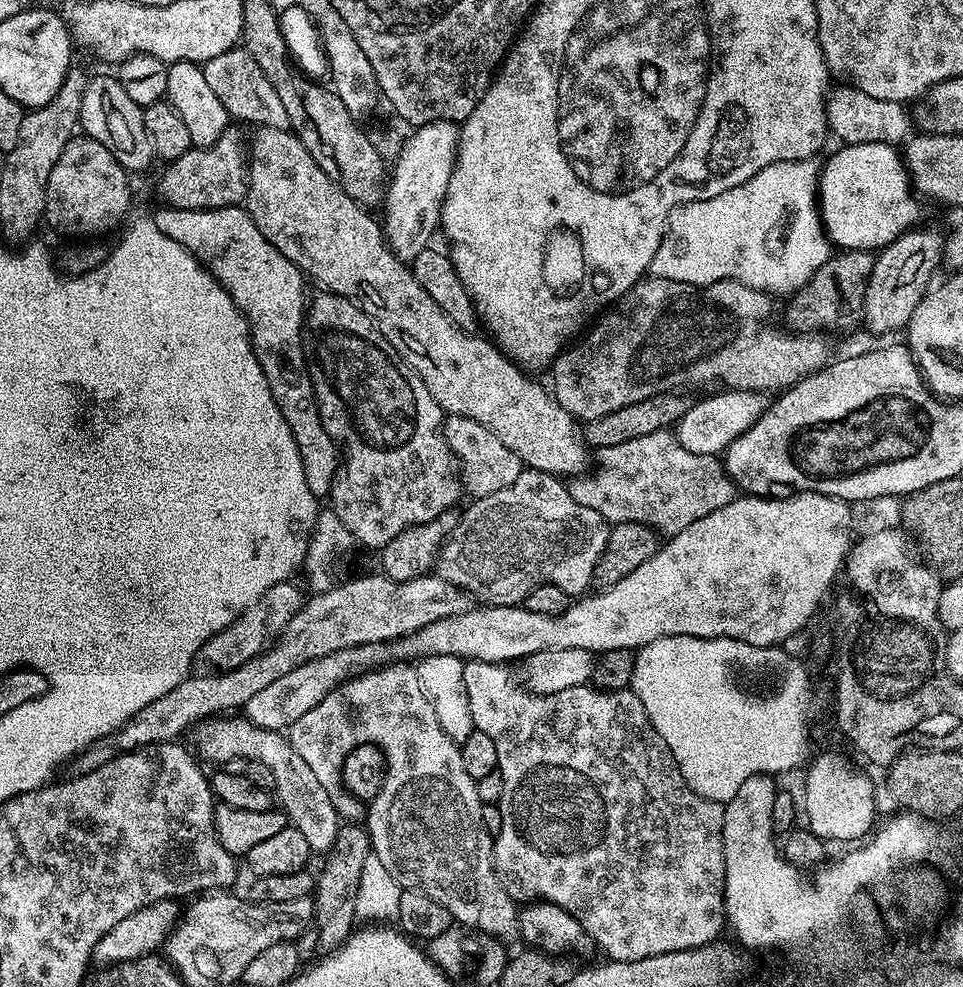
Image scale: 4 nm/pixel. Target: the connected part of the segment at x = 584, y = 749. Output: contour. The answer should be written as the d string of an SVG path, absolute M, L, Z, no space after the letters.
M469 660L464 666L464 681L466 682L466 698L470 702L470 718L472 719L472 727L475 731L482 734L490 734L490 738L494 738L494 746L498 749L498 771L502 774L502 798L499 805L502 810L502 830L494 837L494 859L498 865L498 872L505 881L509 893L515 894L517 897L525 896L523 899L528 902L537 900L548 900L554 906L558 906L562 910L566 910L574 918L578 918L578 922L586 930L586 934L592 940L593 945L597 949L600 948L605 952L609 961L621 960L622 962L638 962L642 958L650 958L658 954L670 954L671 952L681 952L682 950L694 950L701 948L707 944L715 944L721 939L720 931L726 928L726 909L724 907L724 879L726 878L726 858L724 857L724 805L707 800L698 795L698 793L690 787L684 778L679 765L672 757L671 750L666 746L666 742L652 728L650 718L646 714L646 710L642 706L642 702L631 690L621 690L618 692L605 692L595 686L583 684L582 686L574 686L570 690L558 690L558 694L546 694L539 696L537 692L529 690L527 687L521 686L516 688L516 680L512 677L512 672L507 663L491 664L490 662L482 662L481 660Z

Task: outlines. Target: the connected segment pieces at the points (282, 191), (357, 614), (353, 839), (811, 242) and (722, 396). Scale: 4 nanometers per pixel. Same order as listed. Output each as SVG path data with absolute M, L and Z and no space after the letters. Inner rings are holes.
M257 127L253 136L250 136L250 159L248 161L248 198L246 201L246 210L251 214L252 221L262 230L264 237L274 245L283 256L290 258L290 262L296 265L309 281L317 280L321 289L333 292L339 296L344 296L347 300L354 300L363 310L363 312L371 316L376 321L378 330L382 330L382 334L394 347L399 350L405 362L422 378L422 382L426 382L426 386L430 390L430 394L440 403L445 413L454 416L465 416L466 418L474 418L474 422L478 422L482 426L486 426L494 434L498 434L498 438L502 438L502 442L506 442L506 446L510 446L510 450L514 450L514 454L518 454L521 465L527 466L534 472L548 472L551 476L557 478L575 478L585 471L584 468L588 464L588 452L590 453L590 445L584 440L584 433L581 425L575 416L570 413L556 400L551 391L547 387L544 388L536 380L531 380L529 373L525 371L521 365L513 362L491 339L483 340L480 336L472 336L471 331L459 328L448 315L438 306L438 302L434 302L434 298L430 298L430 294L426 294L426 290L416 280L411 267L404 263L391 251L384 237L384 230L379 219L376 220L371 211L360 207L355 201L349 198L338 187L337 181L331 176L327 176L322 170L322 166L318 166L318 162L310 154L310 150L306 150L306 146L302 146L302 142L296 133L288 128L266 128Z
M377 574L377 576L360 576L357 580L350 580L346 584L337 583L335 587L325 592L309 595L301 603L300 609L290 618L284 631L275 637L274 643L265 648L264 651L256 653L254 658L242 662L242 666L229 668L219 674L212 674L216 676L204 676L208 674L189 675L187 680L174 686L174 690L170 690L170 694L162 694L162 698L154 698L154 702L150 702L150 706L142 706L142 710L138 710L138 714L134 714L134 718L130 718L117 732L112 732L109 736L95 740L89 748L85 748L75 761L75 771L81 773L98 770L98 766L110 762L115 756L120 756L122 753L135 748L144 748L148 744L170 744L179 741L180 735L188 727L191 729L199 722L227 713L229 710L241 709L250 698L254 698L254 694L258 694L265 686L270 686L270 682L282 678L282 674L290 674L290 670L294 670L314 658L322 658L326 654L334 654L338 650L346 650L363 644L385 644L398 640L401 636L409 636L422 630L422 626L430 626L430 622L438 622L442 618L466 614L473 607L474 598L470 593L446 582L439 574L410 578L406 582L398 582L386 575Z
M341 823L338 838L330 855L325 859L329 860L325 862L324 869L316 876L314 928L316 928L321 941L325 936L328 936L328 924L340 924L340 932L344 932L344 928L354 928L362 866L370 855L373 855L372 839L368 837L367 827L361 823Z
M815 159L779 160L758 170L758 174L742 182L742 186L734 186L717 196L705 195L705 200L693 198L677 207L652 259L651 275L697 286L713 284L719 280L737 280L751 288L759 288L773 297L787 297L799 292L800 287L807 284L808 279L834 252L820 218L818 189L821 165L816 163ZM787 216L788 229L784 232L784 249L781 252L771 252L768 249L768 235Z
M720 390L717 393L717 396L708 396L697 404L695 401L675 425L676 439L695 456L719 457L743 432L748 432L750 426L754 426L756 419L764 413L766 400L759 392Z

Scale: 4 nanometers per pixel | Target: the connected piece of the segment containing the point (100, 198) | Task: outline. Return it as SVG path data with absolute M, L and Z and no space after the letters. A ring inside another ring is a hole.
M73 135L62 150L46 186L43 219L56 232L68 238L96 238L99 232L108 232L128 212L132 188L128 185L130 173L114 158L102 142L86 135Z

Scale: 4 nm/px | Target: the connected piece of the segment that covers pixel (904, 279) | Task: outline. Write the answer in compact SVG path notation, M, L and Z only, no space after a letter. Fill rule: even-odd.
M917 226L906 231L894 242L879 249L864 299L862 324L865 329L868 327L872 332L907 329L914 310L918 310L918 302L922 302L930 290L932 275L936 267L941 267L944 258L945 233L936 228L924 227Z

